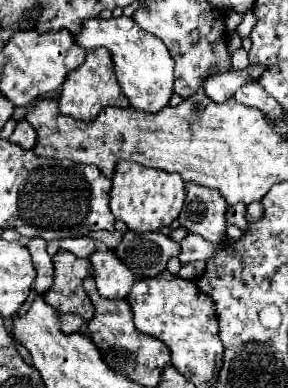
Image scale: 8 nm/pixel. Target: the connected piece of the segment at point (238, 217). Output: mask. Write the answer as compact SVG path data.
M236 203L236 205L228 207L228 211L226 211L226 223L228 225L236 225L236 227L240 227L244 231L248 227L248 221L244 219L244 211L246 211L244 203Z

